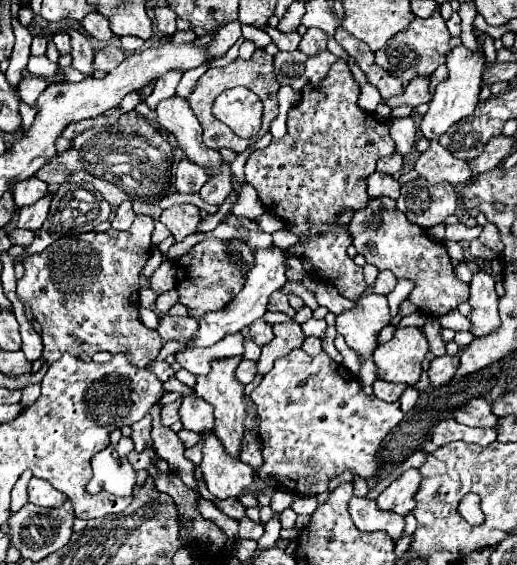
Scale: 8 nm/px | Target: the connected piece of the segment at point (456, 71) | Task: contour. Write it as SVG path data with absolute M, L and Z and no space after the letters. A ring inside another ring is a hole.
M477 37L477 51L469 51L465 45L457 45L447 53L445 65L449 69L449 75L445 81L437 85L437 91L429 103L429 111L421 119L421 133L427 139L439 139L453 123L457 123L463 117L469 117L477 103L479 103L479 91L483 83L483 71L485 71L485 53L483 53L483 39Z

